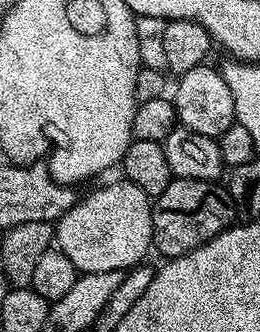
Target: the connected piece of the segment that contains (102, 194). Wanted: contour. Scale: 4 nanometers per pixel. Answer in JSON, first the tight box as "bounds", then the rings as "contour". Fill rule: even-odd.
{"bounds":[55,179,153,274],"contour":[[[118,179],[114,185],[105,185],[94,193],[82,196],[55,222],[55,245],[71,263],[75,263],[78,274],[95,271],[128,271],[140,265],[153,249],[153,206],[151,199],[139,187],[124,179]]]}

